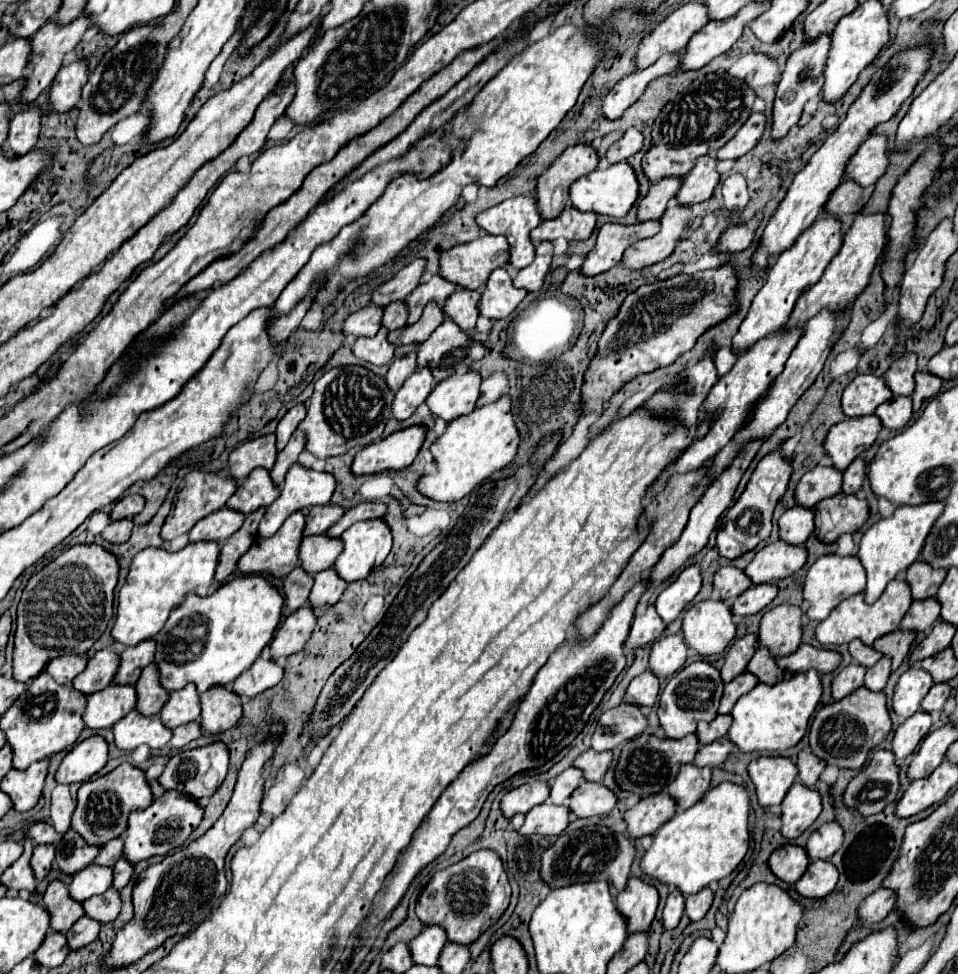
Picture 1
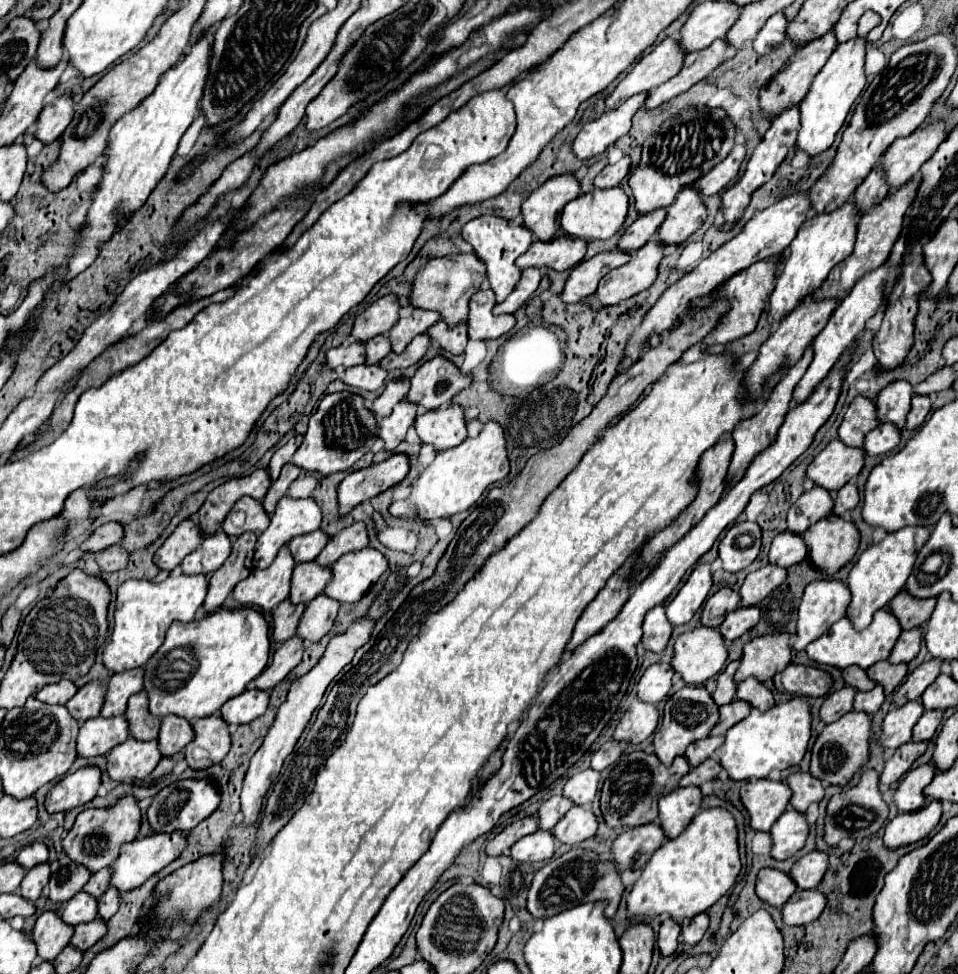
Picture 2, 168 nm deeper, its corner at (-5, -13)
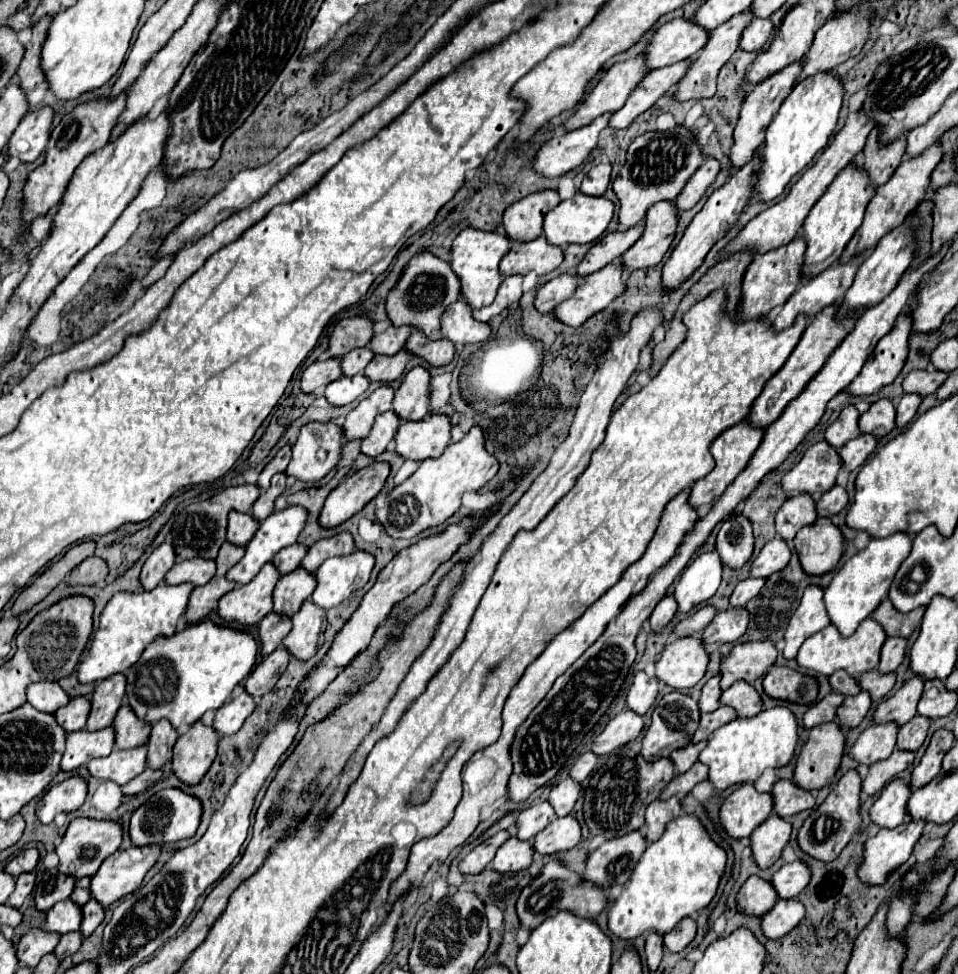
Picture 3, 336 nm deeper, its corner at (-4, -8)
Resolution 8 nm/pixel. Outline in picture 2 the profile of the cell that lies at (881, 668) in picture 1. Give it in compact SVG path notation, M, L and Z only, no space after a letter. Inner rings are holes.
M874 686L868 692L858 692L854 698L854 706L852 710L860 710L866 714L874 714L884 702L884 690L880 690L878 686Z

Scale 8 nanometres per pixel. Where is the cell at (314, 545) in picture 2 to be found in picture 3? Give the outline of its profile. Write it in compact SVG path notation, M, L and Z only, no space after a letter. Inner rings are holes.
M301 543L287 545L287 549L281 549L273 557L273 563L275 563L275 567L279 569L281 575L291 573L293 569L297 569L301 565L301 559L307 555L307 551L309 551L309 547L307 545L301 545Z

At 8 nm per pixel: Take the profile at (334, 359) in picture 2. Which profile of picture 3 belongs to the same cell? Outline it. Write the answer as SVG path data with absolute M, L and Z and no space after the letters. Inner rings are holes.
M327 357L323 361L315 361L311 363L305 373L303 373L303 379L301 379L301 389L305 393L311 393L319 387L325 387L327 383L335 381L341 377L339 373L339 357Z

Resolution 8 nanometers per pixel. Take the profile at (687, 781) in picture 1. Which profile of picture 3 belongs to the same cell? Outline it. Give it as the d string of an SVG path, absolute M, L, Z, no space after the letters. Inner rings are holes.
M671 797L667 801L655 799L645 813L645 837L647 841L657 841L661 837L661 833L665 833L667 823L673 821L675 817L679 817L683 813L681 807L681 799L679 797Z

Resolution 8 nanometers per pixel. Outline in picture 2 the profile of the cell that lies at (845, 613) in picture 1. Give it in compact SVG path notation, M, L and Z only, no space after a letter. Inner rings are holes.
M882 608L874 614L874 620L872 624L862 630L862 632L856 632L852 628L852 624L848 622L848 618L842 618L838 620L836 624L832 624L832 628L820 636L818 640L810 642L808 648L806 648L806 654L812 662L818 662L818 664L826 664L826 666L836 666L836 668L848 668L852 664L860 666L862 670L868 670L872 664L880 662L880 660L886 660L900 636L900 626L896 626L896 618L892 618L892 614L888 614L888 608Z

